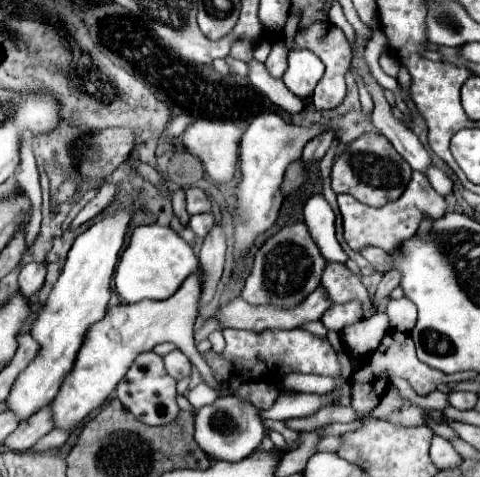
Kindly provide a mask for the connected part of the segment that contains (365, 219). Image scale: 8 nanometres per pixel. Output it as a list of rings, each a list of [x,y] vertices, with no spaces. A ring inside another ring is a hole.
[[[414,172],[410,184],[406,186],[404,194],[394,200],[388,202],[382,208],[370,208],[366,204],[360,204],[356,198],[340,194],[338,196],[338,206],[340,206],[340,214],[344,220],[344,238],[348,244],[352,244],[352,250],[362,250],[364,246],[378,246],[386,252],[396,252],[398,246],[412,238],[414,230],[418,228],[418,222],[422,220],[422,214],[432,214],[434,218],[440,218],[444,215],[447,208],[445,198],[438,196],[426,178],[422,178],[422,174]]]

